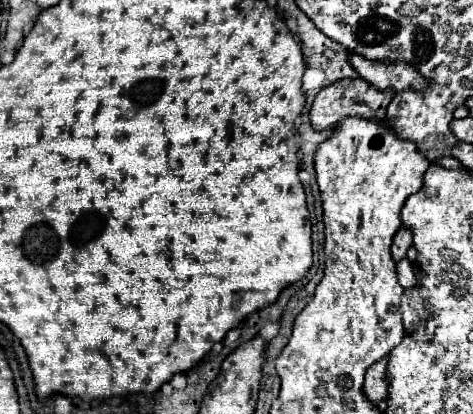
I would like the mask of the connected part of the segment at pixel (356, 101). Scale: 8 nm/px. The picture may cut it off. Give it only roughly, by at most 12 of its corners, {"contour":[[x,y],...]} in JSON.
{"contour":[[364,79],[320,89],[310,109],[316,131],[344,115],[384,119],[392,91]]}

